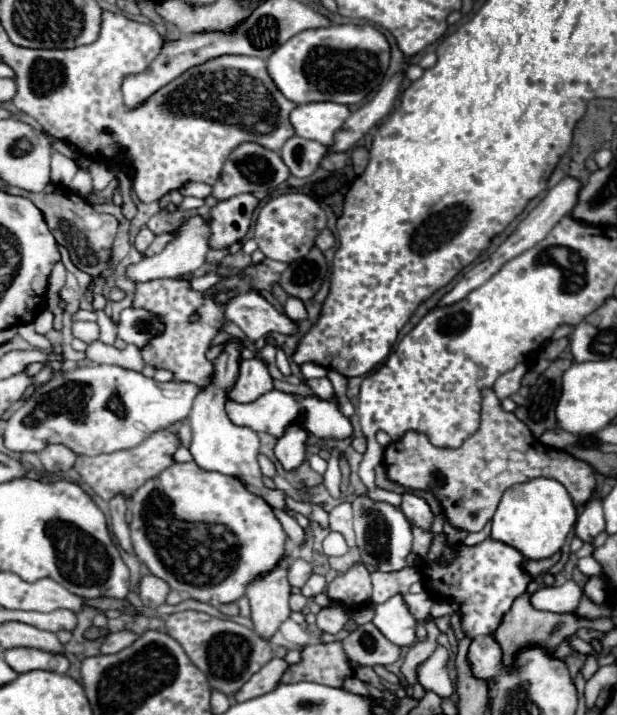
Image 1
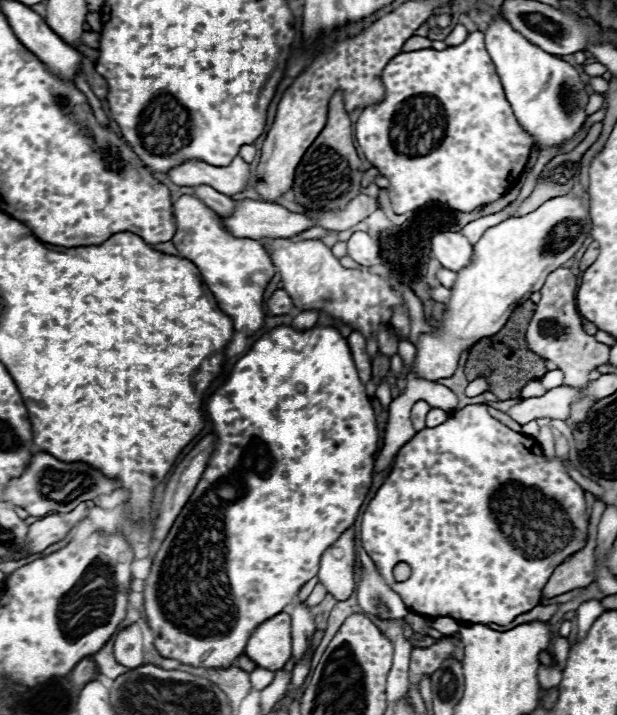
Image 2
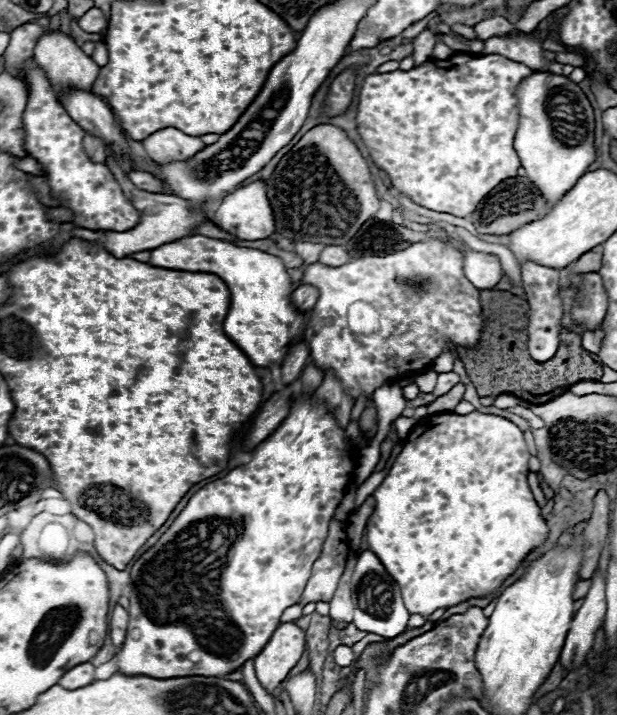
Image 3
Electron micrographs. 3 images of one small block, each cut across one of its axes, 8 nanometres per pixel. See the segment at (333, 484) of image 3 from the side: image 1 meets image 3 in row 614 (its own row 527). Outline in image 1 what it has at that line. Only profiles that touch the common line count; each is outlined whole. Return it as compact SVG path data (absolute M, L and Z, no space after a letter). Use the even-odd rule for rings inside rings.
M194 462L172 464L156 478L140 486L132 500L132 546L136 556L148 566L148 570L168 582L172 590L186 590L192 598L208 602L210 596L218 596L222 604L236 602L244 596L246 584L256 576L262 576L286 556L286 532L272 514L272 508L252 492L246 492L240 480L234 476L222 476L218 472L202 472Z

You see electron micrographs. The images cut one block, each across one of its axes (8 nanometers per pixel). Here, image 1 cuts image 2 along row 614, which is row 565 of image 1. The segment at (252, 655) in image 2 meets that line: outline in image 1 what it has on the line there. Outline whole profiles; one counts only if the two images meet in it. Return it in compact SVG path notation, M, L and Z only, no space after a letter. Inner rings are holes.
M284 556L270 572L254 578L246 586L254 630L262 638L270 638L280 628L280 624L290 616L288 598L292 594L292 586L286 574L288 574L288 556Z

